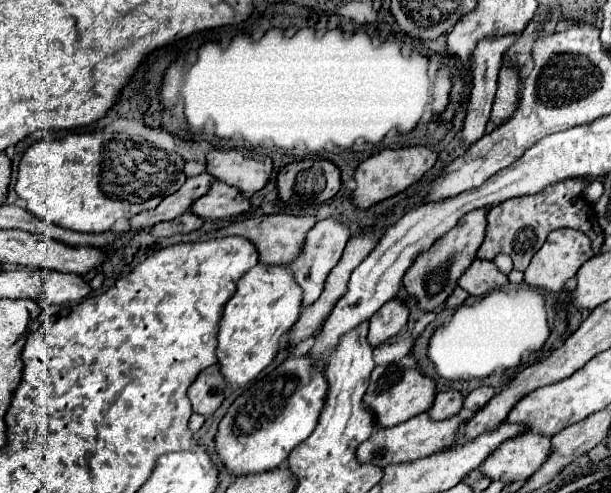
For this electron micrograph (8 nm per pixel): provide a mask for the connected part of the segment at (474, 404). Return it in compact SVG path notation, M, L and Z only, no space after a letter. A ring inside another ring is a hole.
M478 387L464 399L464 407L470 411L480 411L492 397L494 397L494 387Z

